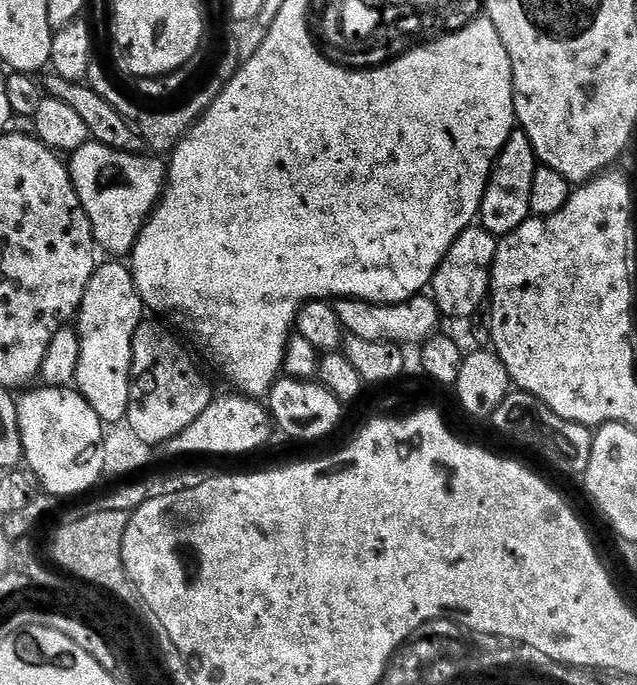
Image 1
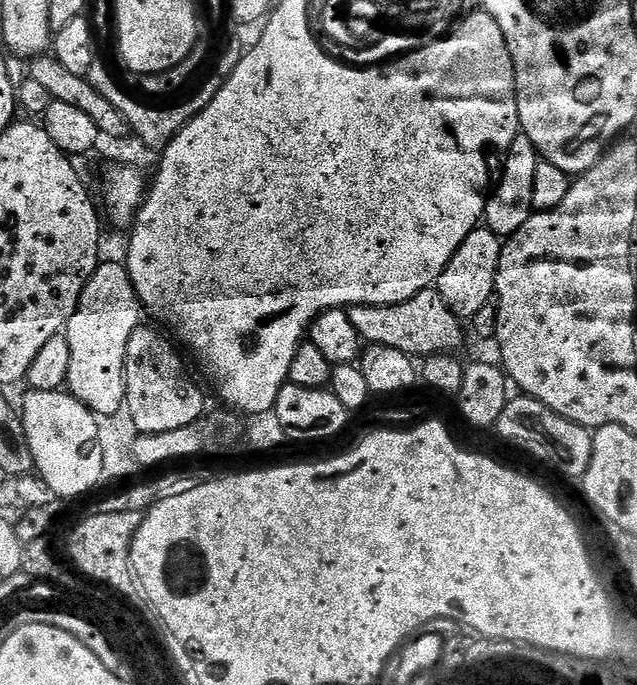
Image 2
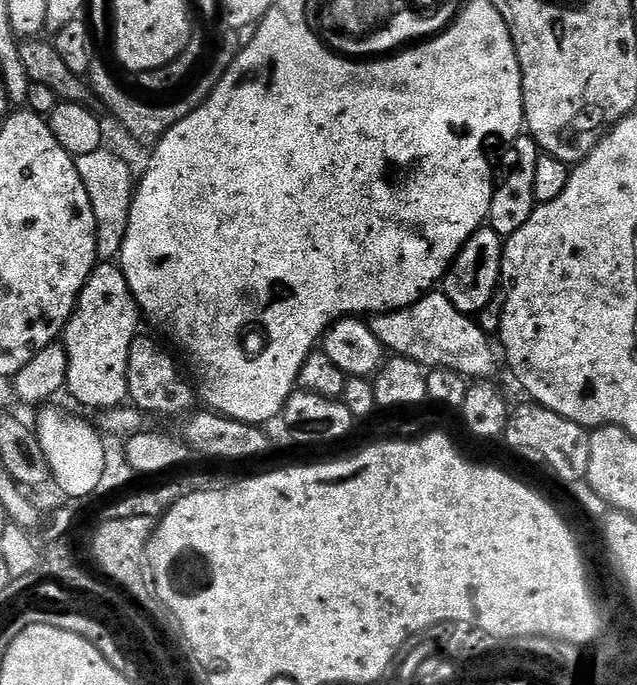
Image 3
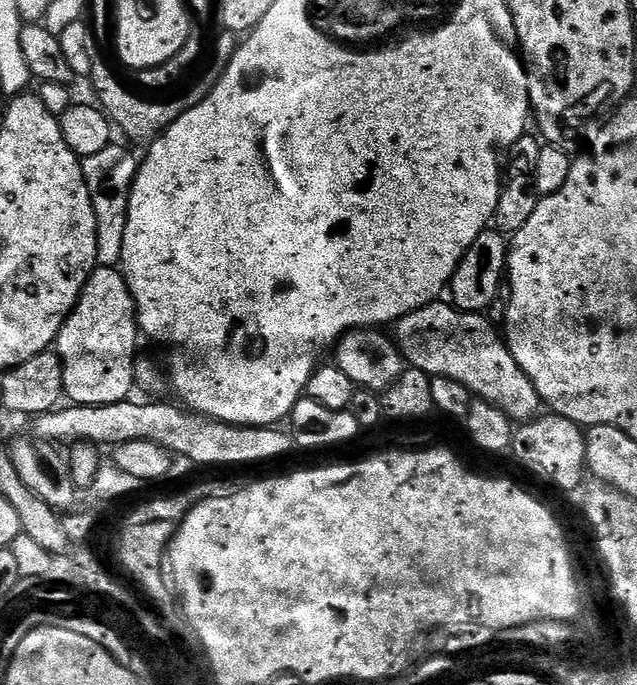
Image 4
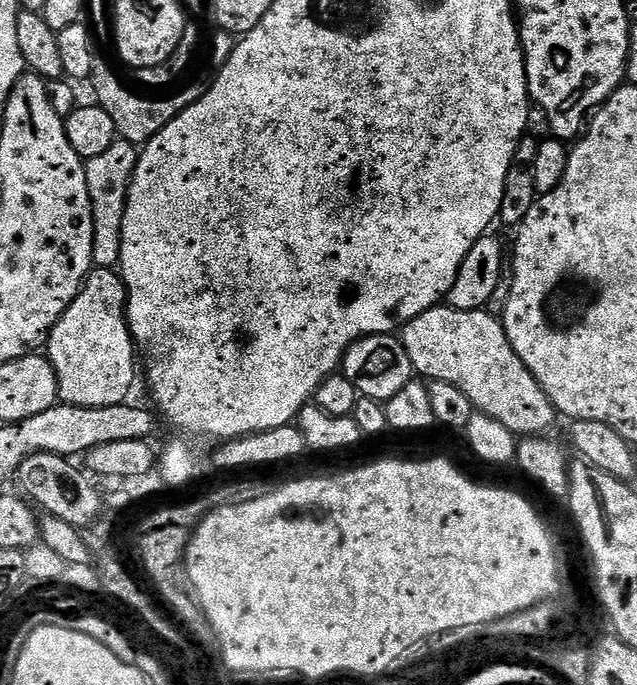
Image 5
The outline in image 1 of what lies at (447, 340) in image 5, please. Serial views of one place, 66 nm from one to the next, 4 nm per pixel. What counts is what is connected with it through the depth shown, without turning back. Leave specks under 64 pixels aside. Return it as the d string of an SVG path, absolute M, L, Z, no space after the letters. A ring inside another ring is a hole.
M428 294L411 296L401 304L372 304L369 300L355 300L352 296L345 296L335 301L334 307L345 333L354 338L366 338L369 342L423 345L424 341L437 335L439 328L436 327L442 323L436 301Z

